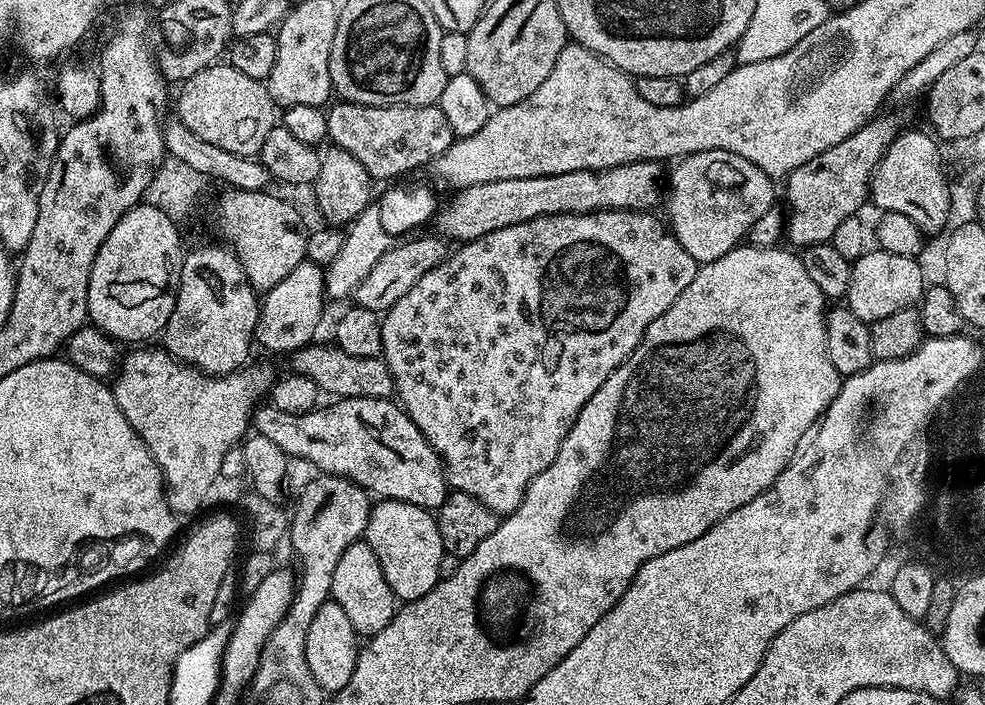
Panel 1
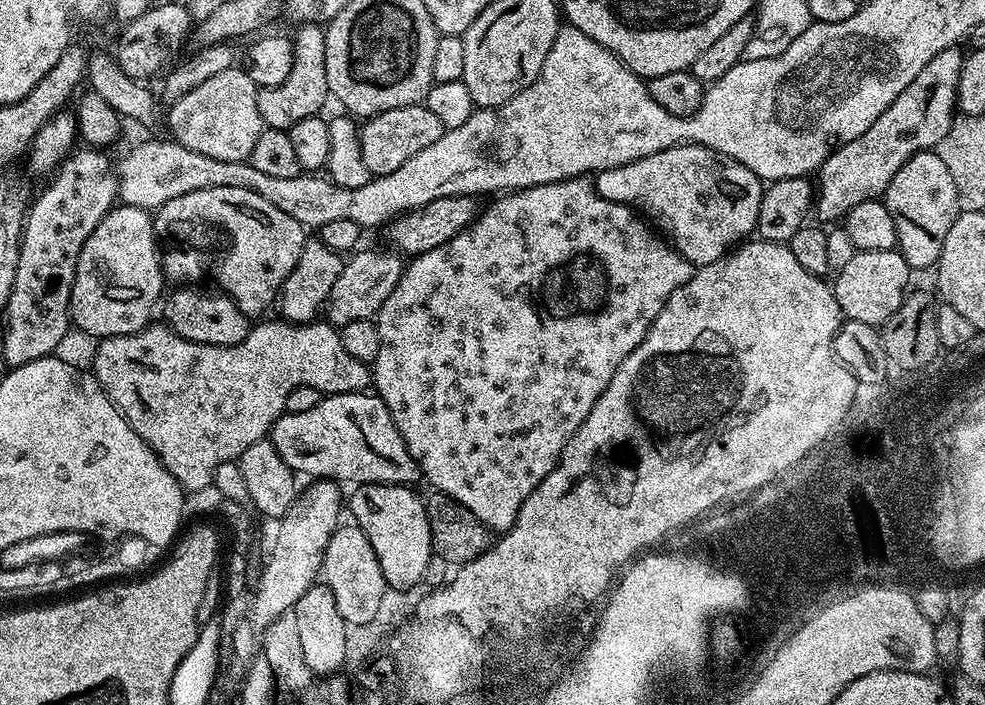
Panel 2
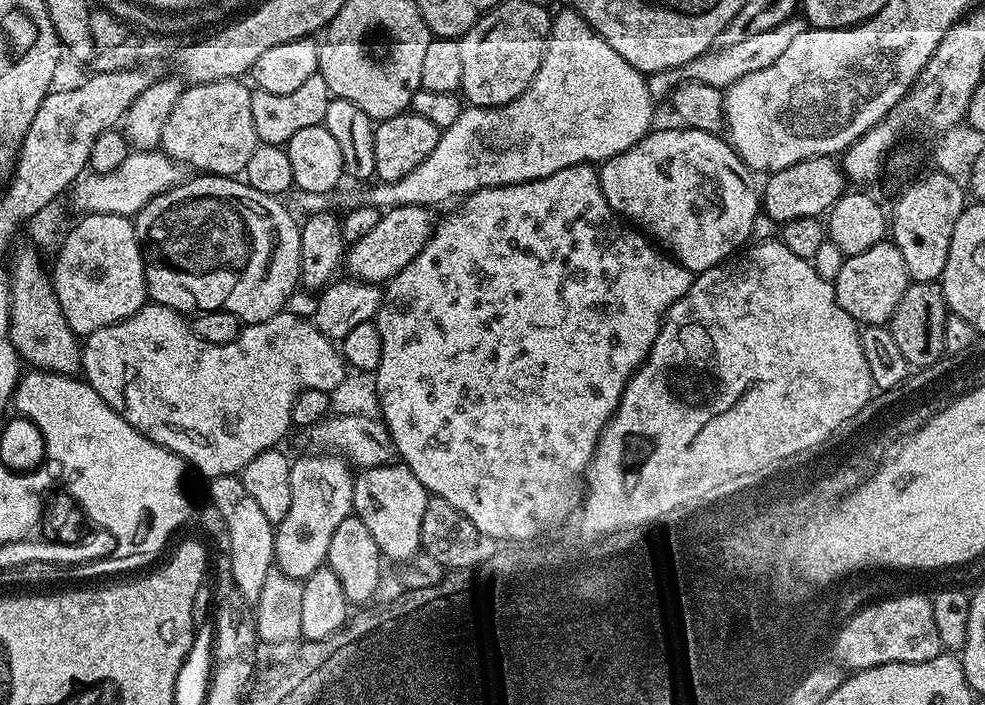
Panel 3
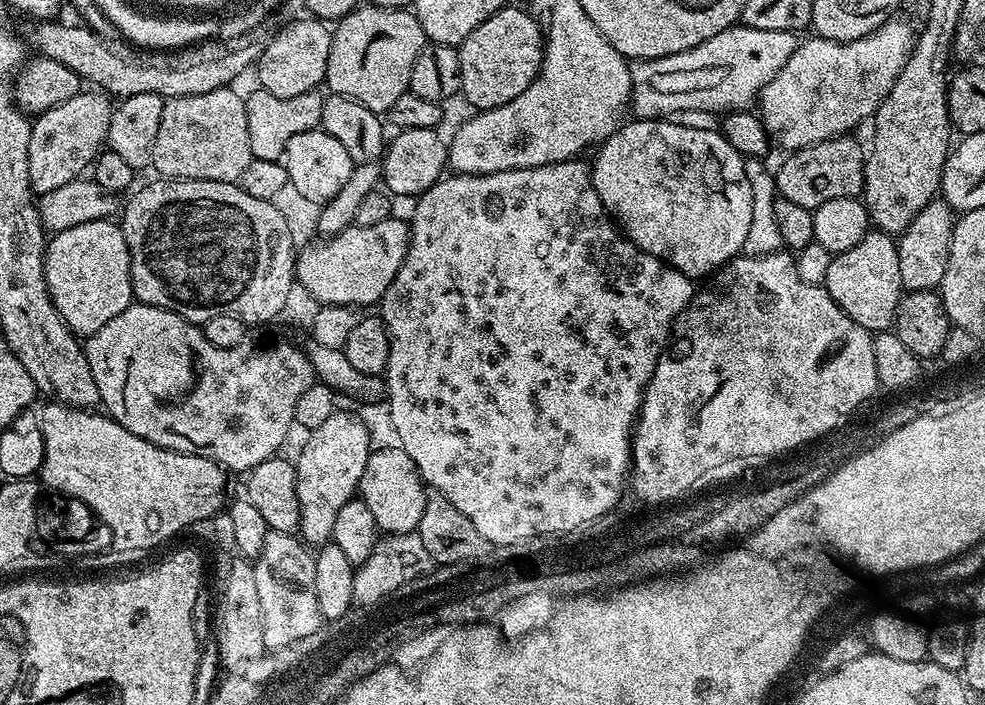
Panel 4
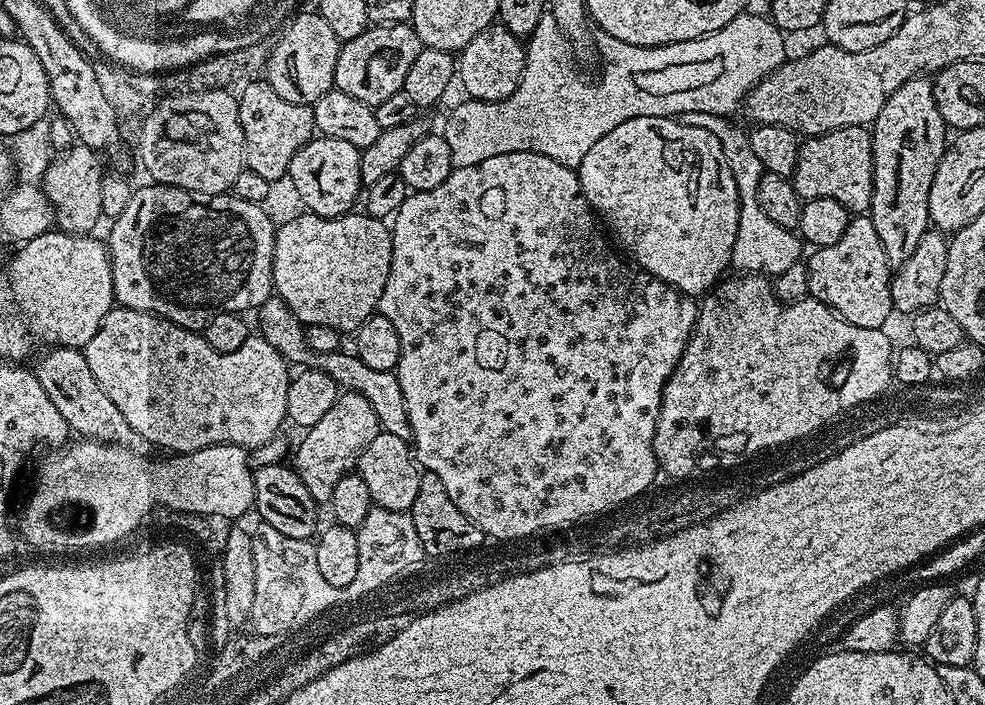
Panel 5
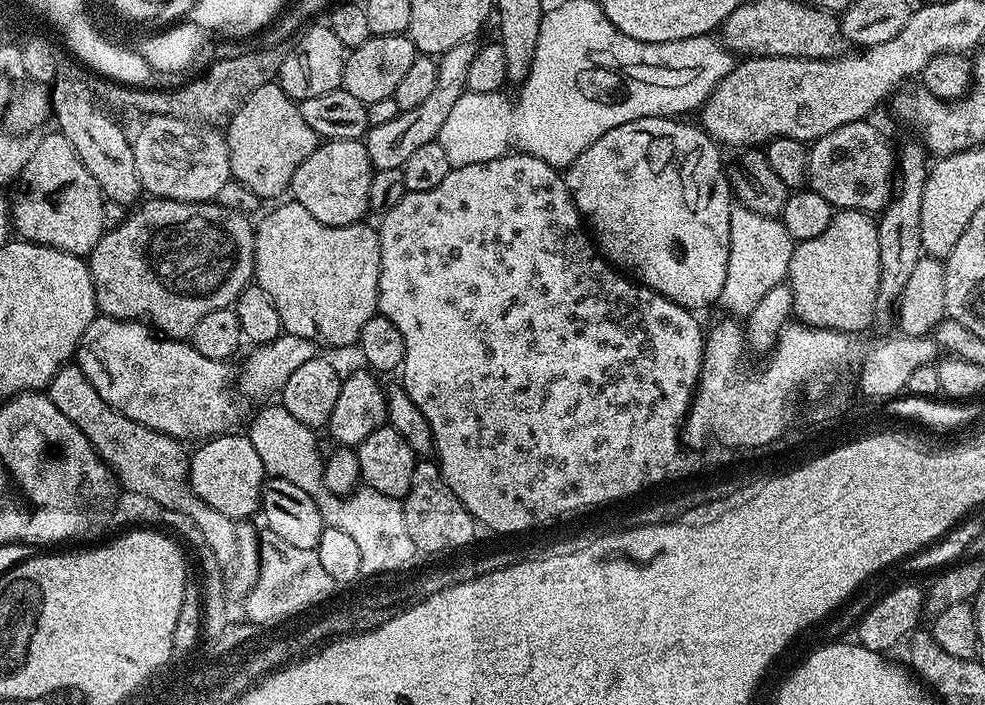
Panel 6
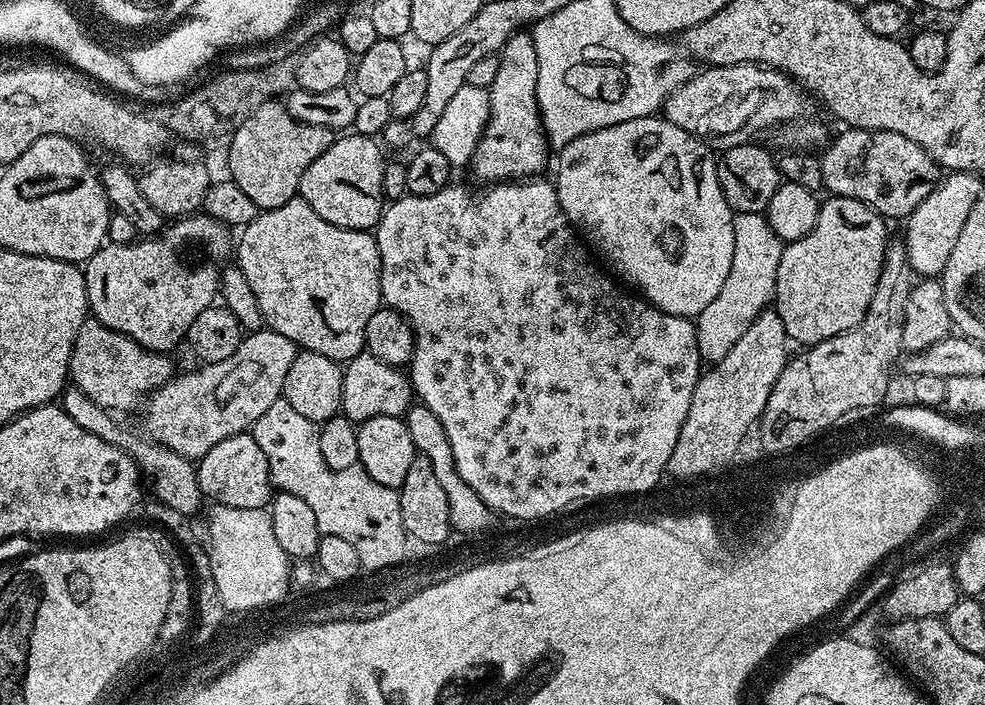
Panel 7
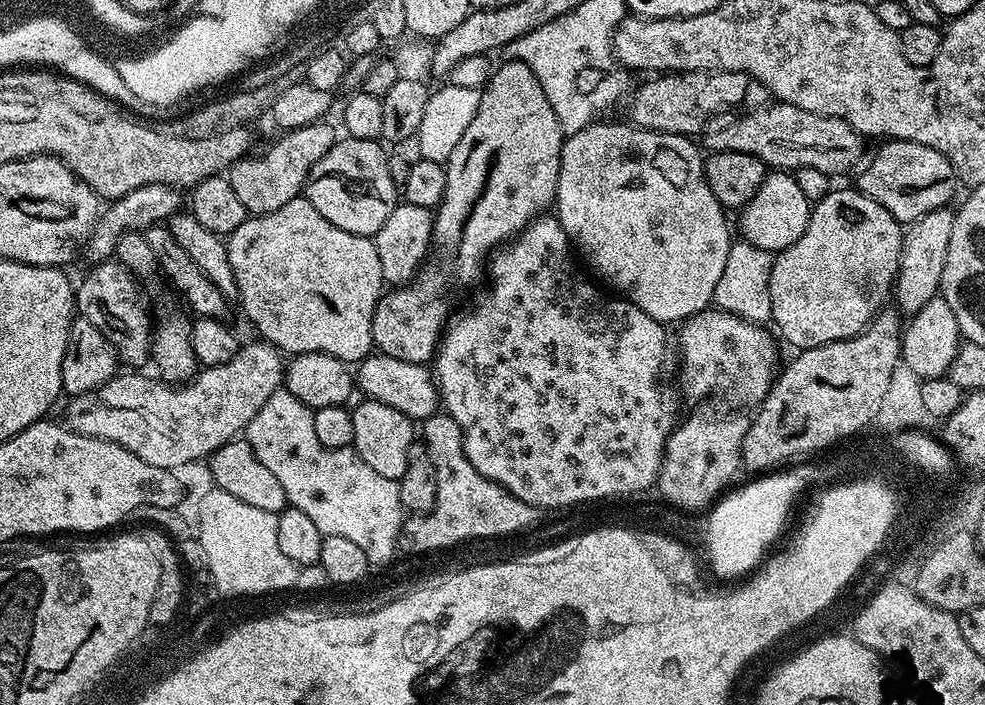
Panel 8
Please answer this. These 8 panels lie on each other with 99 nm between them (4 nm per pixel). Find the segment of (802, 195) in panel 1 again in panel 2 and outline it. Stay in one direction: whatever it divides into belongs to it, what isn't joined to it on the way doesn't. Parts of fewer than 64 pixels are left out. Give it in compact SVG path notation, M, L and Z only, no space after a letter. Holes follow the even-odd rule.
M953 46L934 54L926 66L922 66L918 78L890 102L890 106L858 138L835 148L823 160L818 169L820 184L814 188L814 212L824 220L836 222L847 216L858 202L878 200L890 186L894 174L914 154L931 152L946 134L958 116L958 78L962 74L965 53Z

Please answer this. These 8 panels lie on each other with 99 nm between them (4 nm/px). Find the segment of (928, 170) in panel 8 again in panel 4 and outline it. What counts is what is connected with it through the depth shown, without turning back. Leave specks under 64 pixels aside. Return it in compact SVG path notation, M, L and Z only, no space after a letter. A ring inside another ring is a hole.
M852 134L835 136L814 146L789 151L780 169L777 167L774 172L778 196L808 209L822 206L822 202L830 202L830 198L859 197L864 191L866 152L863 147L860 149L854 137Z

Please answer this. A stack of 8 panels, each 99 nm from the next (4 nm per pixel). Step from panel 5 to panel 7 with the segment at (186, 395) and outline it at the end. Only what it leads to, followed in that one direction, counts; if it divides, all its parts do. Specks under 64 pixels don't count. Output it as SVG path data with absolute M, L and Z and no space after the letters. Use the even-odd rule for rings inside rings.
M89 318L76 332L68 374L74 387L82 390L86 398L120 414L119 412L128 412L131 408L139 409L149 394L172 379L172 358L168 354L146 352L126 334L110 330Z

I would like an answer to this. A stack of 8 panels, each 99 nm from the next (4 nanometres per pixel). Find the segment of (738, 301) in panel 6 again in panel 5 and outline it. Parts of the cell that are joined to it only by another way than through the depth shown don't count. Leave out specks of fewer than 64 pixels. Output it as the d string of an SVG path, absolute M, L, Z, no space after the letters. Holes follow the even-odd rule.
M684 112L678 118L686 126L698 126L702 130L710 130L710 134L714 134L714 138L718 138L718 142L722 146L726 166L730 166L730 170L734 174L734 182L738 186L738 198L740 199L740 214L738 216L738 234L734 238L732 247L731 267L744 274L759 274L775 278L782 274L782 270L801 263L802 241L799 235L793 230L784 229L778 225L766 214L765 210L762 210L758 192L765 170L762 161L754 155L748 132L740 129L736 124L731 124L733 121L729 117L718 114Z

